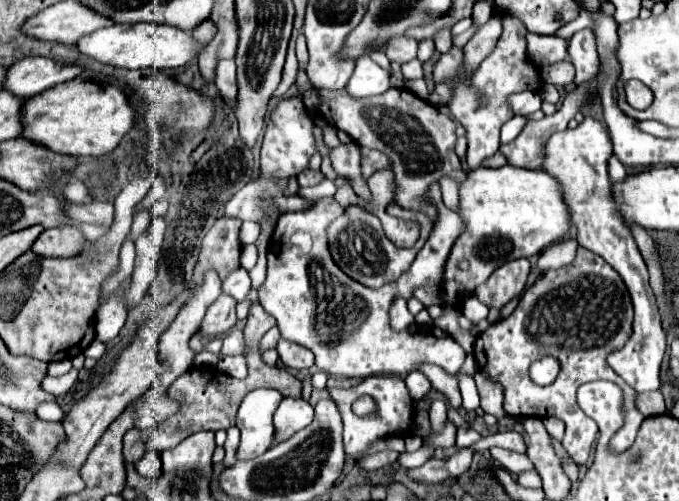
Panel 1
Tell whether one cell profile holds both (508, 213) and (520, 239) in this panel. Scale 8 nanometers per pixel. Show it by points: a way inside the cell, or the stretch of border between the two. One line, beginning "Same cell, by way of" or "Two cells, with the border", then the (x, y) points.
Same cell, by way of (514, 226)

